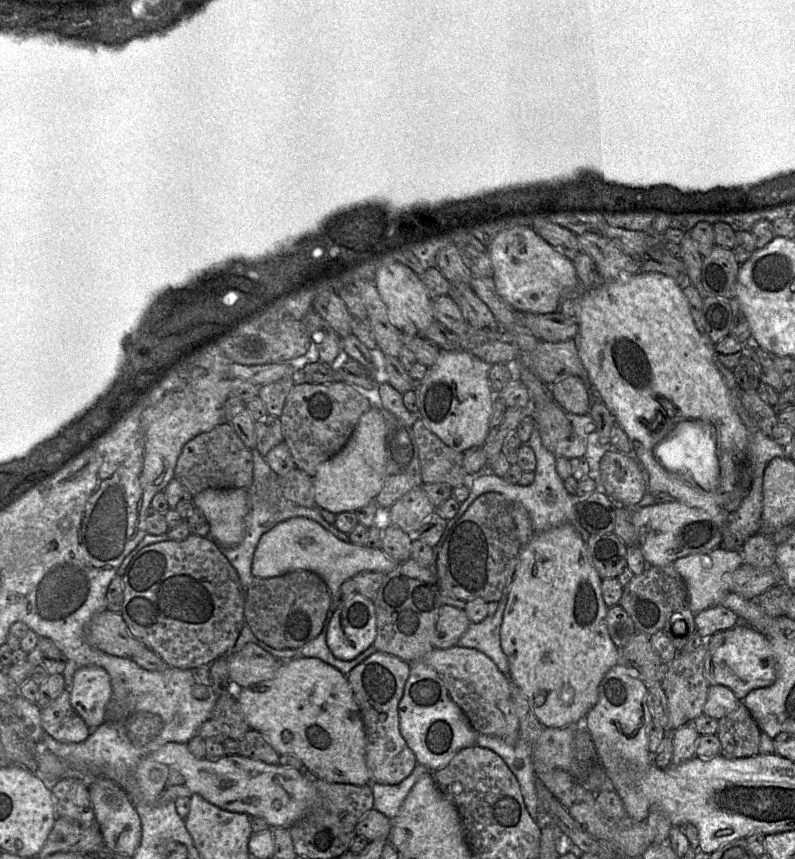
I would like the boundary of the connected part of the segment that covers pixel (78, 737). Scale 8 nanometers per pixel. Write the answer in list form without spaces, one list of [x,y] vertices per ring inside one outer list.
[[[66,690],[41,710],[41,723],[47,734],[63,743],[81,743],[92,731],[72,708],[70,694]]]

